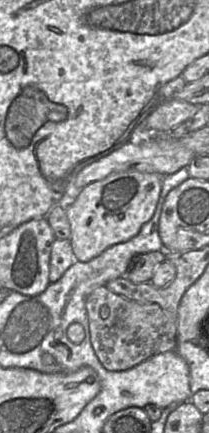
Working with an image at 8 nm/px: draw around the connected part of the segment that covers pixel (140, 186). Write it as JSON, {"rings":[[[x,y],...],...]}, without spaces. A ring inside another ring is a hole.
{"rings":[[[124,171],[87,185],[73,202],[66,205],[70,224],[70,244],[75,261],[87,263],[112,245],[138,234],[156,209],[163,176],[157,173]]]}

